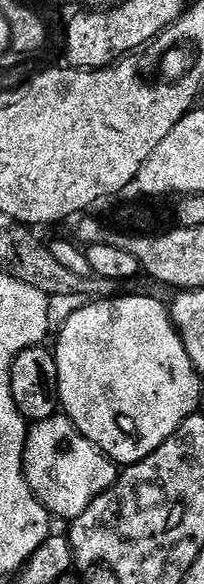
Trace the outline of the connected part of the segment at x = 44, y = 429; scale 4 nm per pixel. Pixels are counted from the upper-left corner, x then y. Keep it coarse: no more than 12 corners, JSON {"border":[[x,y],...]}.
{"border":[[65,414],[29,425],[32,494],[63,522],[118,481],[119,465]]}

